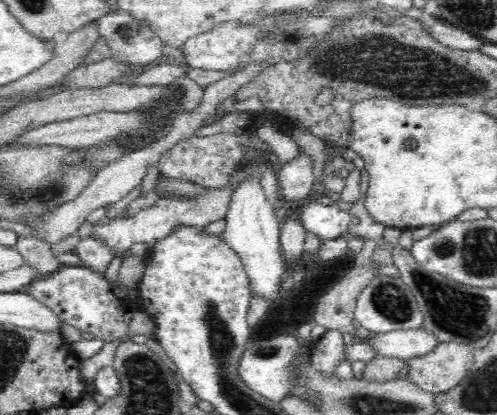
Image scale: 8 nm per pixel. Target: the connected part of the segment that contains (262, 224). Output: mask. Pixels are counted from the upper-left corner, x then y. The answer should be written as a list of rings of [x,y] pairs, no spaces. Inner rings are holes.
[[[248,177],[236,185],[230,197],[230,204],[226,207],[225,219],[226,229],[221,239],[243,262],[248,275],[250,294],[252,297],[264,297],[266,301],[273,302],[280,292],[282,274],[287,267],[279,245],[279,223],[258,177]]]

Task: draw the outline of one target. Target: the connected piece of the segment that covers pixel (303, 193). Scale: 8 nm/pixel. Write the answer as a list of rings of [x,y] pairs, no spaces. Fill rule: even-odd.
[[[300,150],[300,154],[282,166],[278,172],[279,198],[283,202],[304,200],[313,191],[314,174],[312,159]]]

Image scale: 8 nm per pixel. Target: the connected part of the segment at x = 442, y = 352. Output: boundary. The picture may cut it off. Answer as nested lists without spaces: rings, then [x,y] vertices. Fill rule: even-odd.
[[[439,343],[432,352],[406,362],[407,378],[432,394],[450,391],[462,382],[474,366],[474,354],[475,348],[468,344]]]

